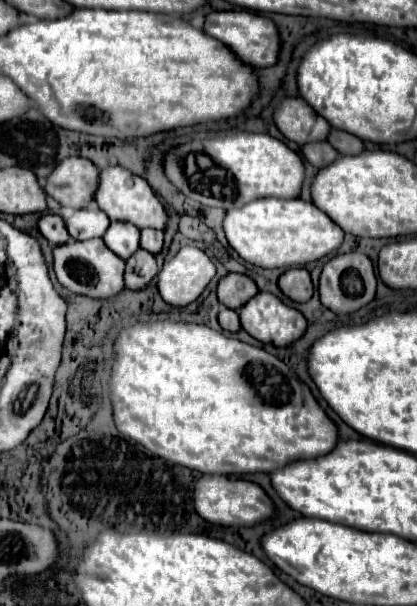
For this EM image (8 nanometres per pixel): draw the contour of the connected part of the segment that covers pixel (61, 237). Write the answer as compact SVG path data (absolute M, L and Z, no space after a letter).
M46 213L38 221L40 233L50 241L50 245L64 245L66 241L72 241L72 237L66 233L66 225L58 215Z

